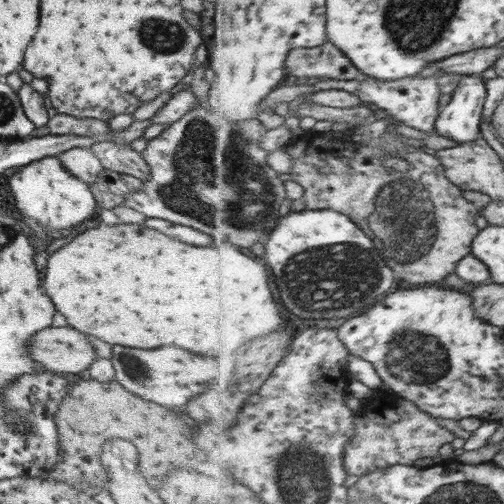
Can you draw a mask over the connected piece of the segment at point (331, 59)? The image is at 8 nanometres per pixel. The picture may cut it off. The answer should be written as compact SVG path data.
M334 43L317 48L302 48L291 53L287 60L289 79L327 78L337 80L364 80L362 72Z

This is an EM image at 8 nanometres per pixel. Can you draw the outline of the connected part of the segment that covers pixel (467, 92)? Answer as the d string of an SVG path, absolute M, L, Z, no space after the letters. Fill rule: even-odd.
M468 75L460 82L460 88L443 108L437 122L442 136L455 139L460 144L482 137L483 114L487 102L488 86L485 76Z

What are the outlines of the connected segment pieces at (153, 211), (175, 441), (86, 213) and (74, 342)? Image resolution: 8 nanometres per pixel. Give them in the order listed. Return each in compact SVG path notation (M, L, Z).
M201 105L195 106L192 110L189 110L180 120L169 124L159 136L156 138L150 139L146 146L146 149L142 152L144 160L150 167L149 177L143 182L143 191L144 192L135 192L134 194L130 193L125 196L124 205L140 214L144 214L147 218L163 218L168 220L172 224L178 224L182 226L189 226L190 228L195 228L204 234L209 234L214 238L214 240L228 240L228 242L234 242L238 246L242 246L248 250L252 248L256 242L265 242L270 239L269 236L264 236L262 232L266 230L271 230L271 227L275 225L274 220L280 218L280 208L288 196L288 190L286 190L286 184L282 181L281 172L278 172L275 168L272 168L269 161L269 152L266 152L262 148L262 138L264 134L268 132L266 126L260 122L258 119L236 122L231 121L227 116L217 116L212 114L212 110L207 107L202 107Z
M83 377L78 383L70 387L68 394L61 402L55 414L55 421L59 432L59 450L62 450L61 457L52 468L46 468L40 479L59 480L70 482L70 484L80 484L80 482L92 485L92 488L106 489L109 482L108 475L102 464L100 464L100 448L105 442L113 438L121 438L132 441L138 449L139 466L146 483L157 491L167 474L174 468L186 466L186 462L192 464L196 456L200 456L200 450L192 442L192 436L188 440L188 426L182 422L176 414L172 416L170 408L150 402L137 394L127 391L118 381L100 382L94 379Z
M44 157L22 167L8 181L14 194L18 212L24 217L24 226L35 255L46 250L55 240L52 231L74 228L99 211L89 184L74 176L58 157Z
M68 326L38 331L28 341L27 353L46 370L63 374L84 374L98 359L88 338Z

